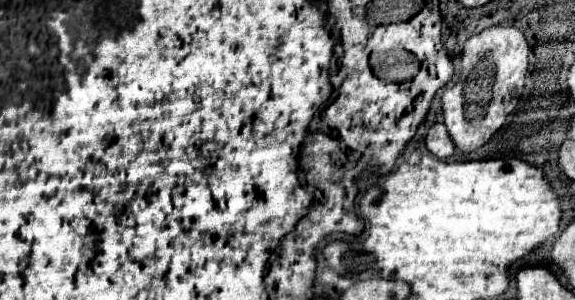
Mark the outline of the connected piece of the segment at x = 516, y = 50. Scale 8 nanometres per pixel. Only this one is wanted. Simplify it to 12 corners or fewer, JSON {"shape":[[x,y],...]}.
{"shape":[[516,27],[466,41],[442,95],[456,149],[476,151],[516,111],[528,41]]}

